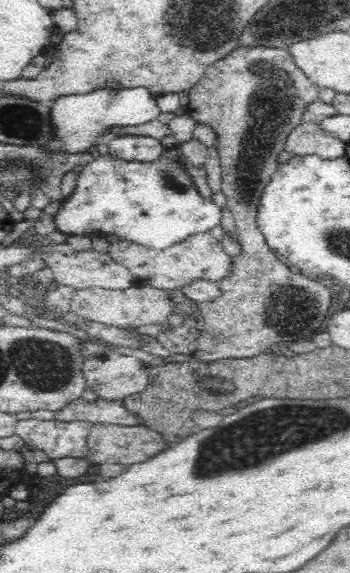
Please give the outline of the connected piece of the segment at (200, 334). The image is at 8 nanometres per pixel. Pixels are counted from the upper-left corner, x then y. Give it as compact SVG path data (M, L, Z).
M239 48L235 49L231 54L228 54L222 60L211 64L205 75L197 82L197 85L193 86L188 90L188 98L189 102L185 109L193 112L191 116L197 122L201 122L201 124L206 124L207 126L212 126L214 130L219 134L219 144L217 145L218 158L220 159L220 169L222 172L222 193L226 197L226 207L233 213L233 220L235 226L235 237L239 243L239 249L237 256L231 257L231 266L229 266L229 274L227 276L223 276L221 280L215 282L215 285L218 286L219 296L217 298L213 298L213 300L205 300L205 301L195 301L189 302L191 304L193 310L199 310L199 320L197 318L193 318L193 314L185 314L183 316L183 324L181 326L172 326L169 324L165 324L161 327L156 328L155 337L158 341L171 353L178 354L187 354L192 355L193 357L198 358L202 362L213 362L219 359L227 359L227 358L249 358L255 355L260 354L263 351L267 351L267 346L275 345L275 342L297 342L299 340L309 339L313 334L319 330L321 324L325 318L327 318L328 310L331 307L331 298L333 292L329 292L329 288L323 284L319 284L317 278L309 279L309 273L301 273L292 269L287 263L283 263L277 259L277 254L272 250L272 248L268 245L268 241L265 240L264 233L260 231L260 225L257 222L258 215L258 206L261 200L261 195L265 190L265 187L271 182L272 176L274 172L277 172L278 164L277 157L281 152L284 152L284 147L289 137L289 133L296 127L302 123L303 113L308 108L308 105L313 103L316 100L319 100L319 91L320 87L315 84L312 84L307 76L295 65L295 60L291 53L289 52L289 48Z

